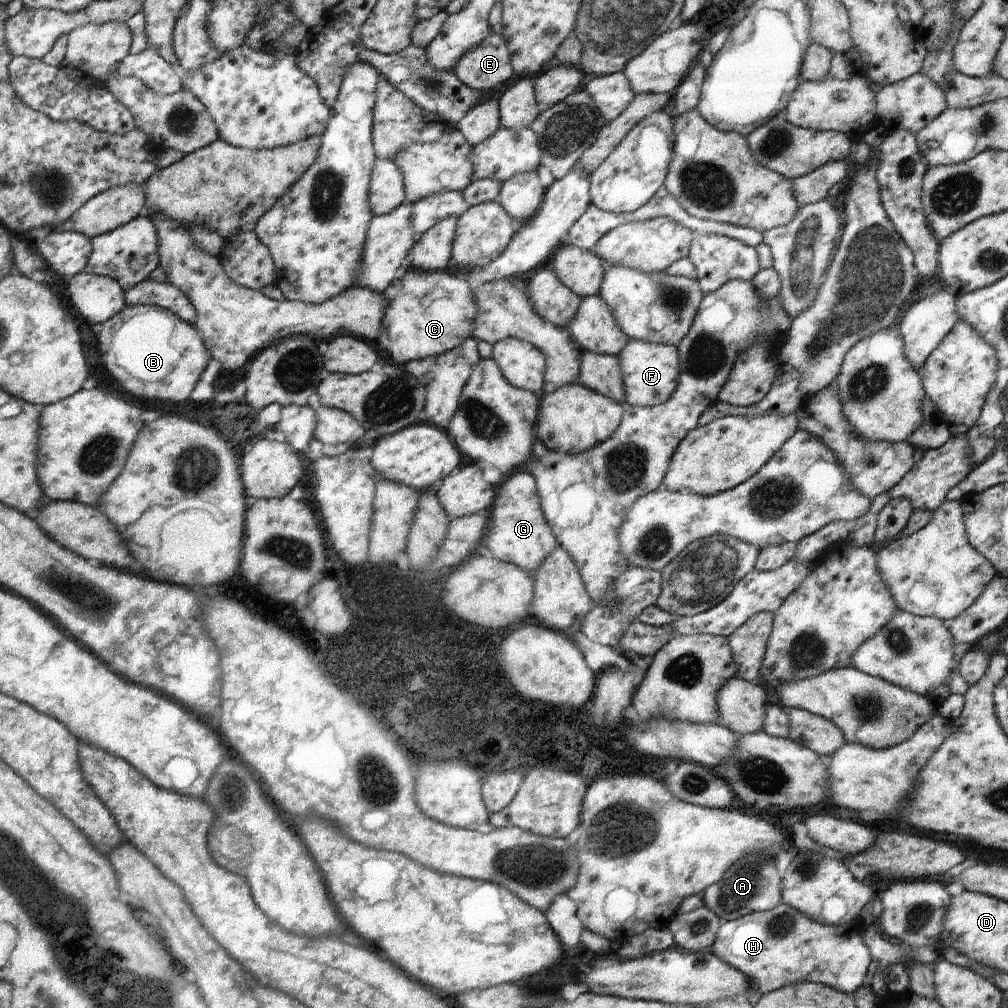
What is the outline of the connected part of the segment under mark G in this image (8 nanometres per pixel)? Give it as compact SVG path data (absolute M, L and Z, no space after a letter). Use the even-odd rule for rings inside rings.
M524 469L514 471L497 485L496 490L496 498L491 506L492 518L482 545L492 552L496 560L515 564L533 575L542 560L559 545L543 514L534 477Z

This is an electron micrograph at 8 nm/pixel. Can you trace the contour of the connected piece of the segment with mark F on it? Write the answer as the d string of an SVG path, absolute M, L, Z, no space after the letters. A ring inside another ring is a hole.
M628 339L624 350L618 354L624 400L627 406L653 407L666 402L678 386L678 350L674 345L651 343L650 341Z

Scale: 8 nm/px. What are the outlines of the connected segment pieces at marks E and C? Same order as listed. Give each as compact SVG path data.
M490 32L490 36L480 42L478 46L472 46L458 61L458 66L453 73L466 85L474 90L490 90L494 86L510 83L516 78L512 63L510 62L510 52L506 40L495 32Z
M407 265L406 272L400 282L400 294L392 300L388 299L388 306L382 318L383 345L389 352L396 365L405 366L413 360L424 360L430 356L440 356L458 348L464 340L472 337L476 320L476 300L469 284L460 280L447 271L426 272Z

